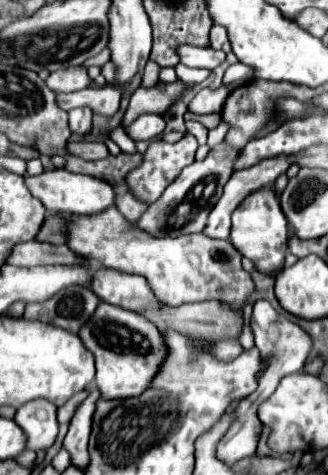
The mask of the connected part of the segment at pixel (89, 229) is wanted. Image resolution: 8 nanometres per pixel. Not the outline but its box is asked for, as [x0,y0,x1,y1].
[67,207,253,309]

